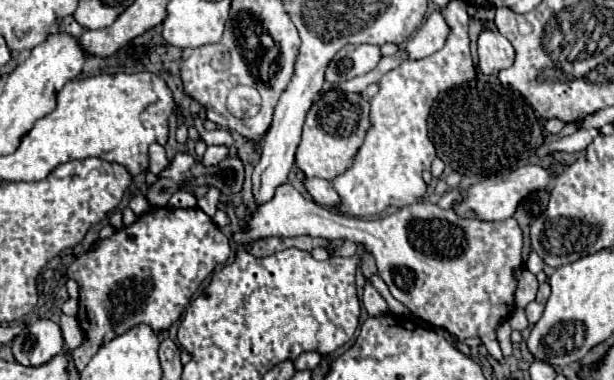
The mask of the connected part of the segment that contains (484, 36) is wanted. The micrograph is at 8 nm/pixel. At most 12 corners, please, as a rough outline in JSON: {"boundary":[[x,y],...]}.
{"boundary":[[495,30],[479,34],[479,70],[497,74],[513,66],[515,50]]}

